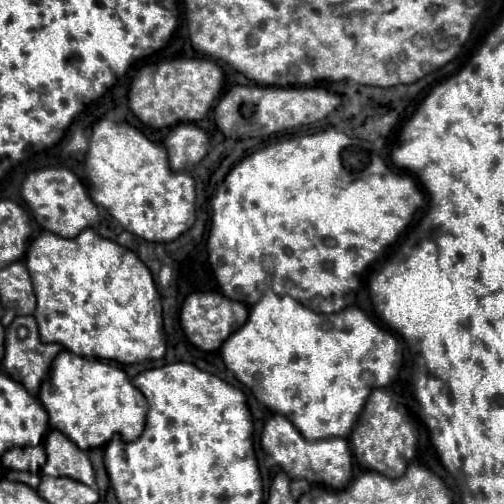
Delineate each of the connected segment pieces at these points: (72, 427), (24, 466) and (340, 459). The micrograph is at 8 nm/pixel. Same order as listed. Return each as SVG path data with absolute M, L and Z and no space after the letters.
M63 350L55 356L55 360L51 364L51 374L41 384L39 400L49 414L49 424L53 428L61 430L65 436L69 436L81 450L105 446L113 438L113 434L119 434L123 438L123 442L133 442L143 434L143 428L145 428L147 400L141 394L141 390L137 390L131 384L129 376L117 366L111 366L111 364L95 360L95 358L83 358L83 356L77 356L67 350Z
M11 448L1 456L1 464L7 470L25 470L33 474L41 474L41 468L45 464L45 448Z
M275 414L263 428L261 434L263 450L275 458L275 462L285 468L291 478L305 478L309 482L325 484L331 488L343 488L352 478L352 453L345 438L325 438L307 442L301 432L281 414Z

